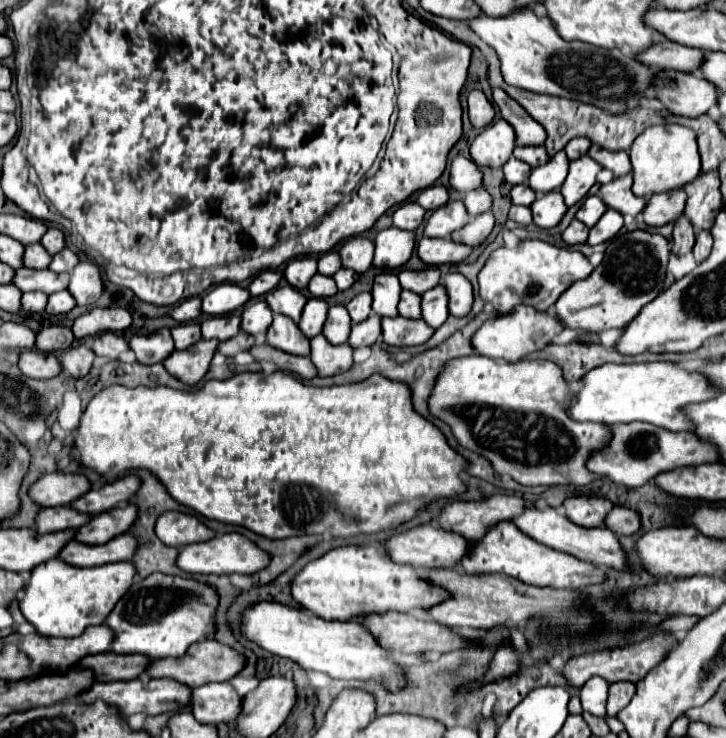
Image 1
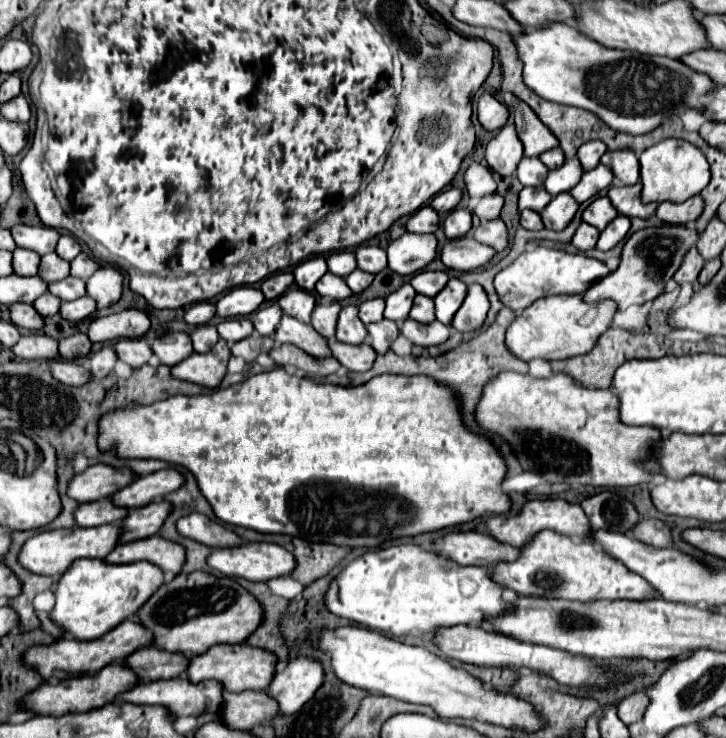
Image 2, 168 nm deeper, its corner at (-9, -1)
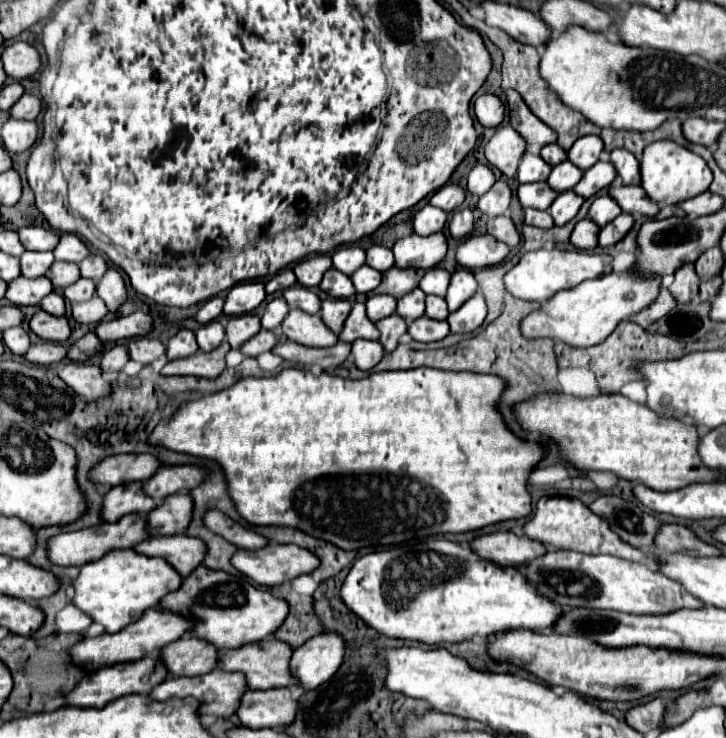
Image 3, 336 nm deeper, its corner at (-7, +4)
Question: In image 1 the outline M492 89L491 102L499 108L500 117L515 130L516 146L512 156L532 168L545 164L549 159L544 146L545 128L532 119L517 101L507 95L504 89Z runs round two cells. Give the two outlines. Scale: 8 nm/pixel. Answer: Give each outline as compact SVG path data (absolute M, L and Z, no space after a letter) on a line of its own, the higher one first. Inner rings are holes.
M492 89L491 102L499 108L500 117L505 119L506 123L509 123L515 130L516 146L544 145L546 141L545 128L532 119L517 101L507 95L504 89Z
M544 145L515 146L512 156L532 168L545 164L549 159Z

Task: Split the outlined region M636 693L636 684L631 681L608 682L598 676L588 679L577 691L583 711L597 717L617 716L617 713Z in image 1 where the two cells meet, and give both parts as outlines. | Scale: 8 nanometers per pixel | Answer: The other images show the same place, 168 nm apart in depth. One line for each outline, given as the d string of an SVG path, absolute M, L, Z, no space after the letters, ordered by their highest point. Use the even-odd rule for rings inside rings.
M598 676L591 677L577 694L583 711L588 711L597 717L606 717L608 682L605 679Z
M614 681L608 684L606 715L617 716L617 713L636 693L636 684L631 681Z

